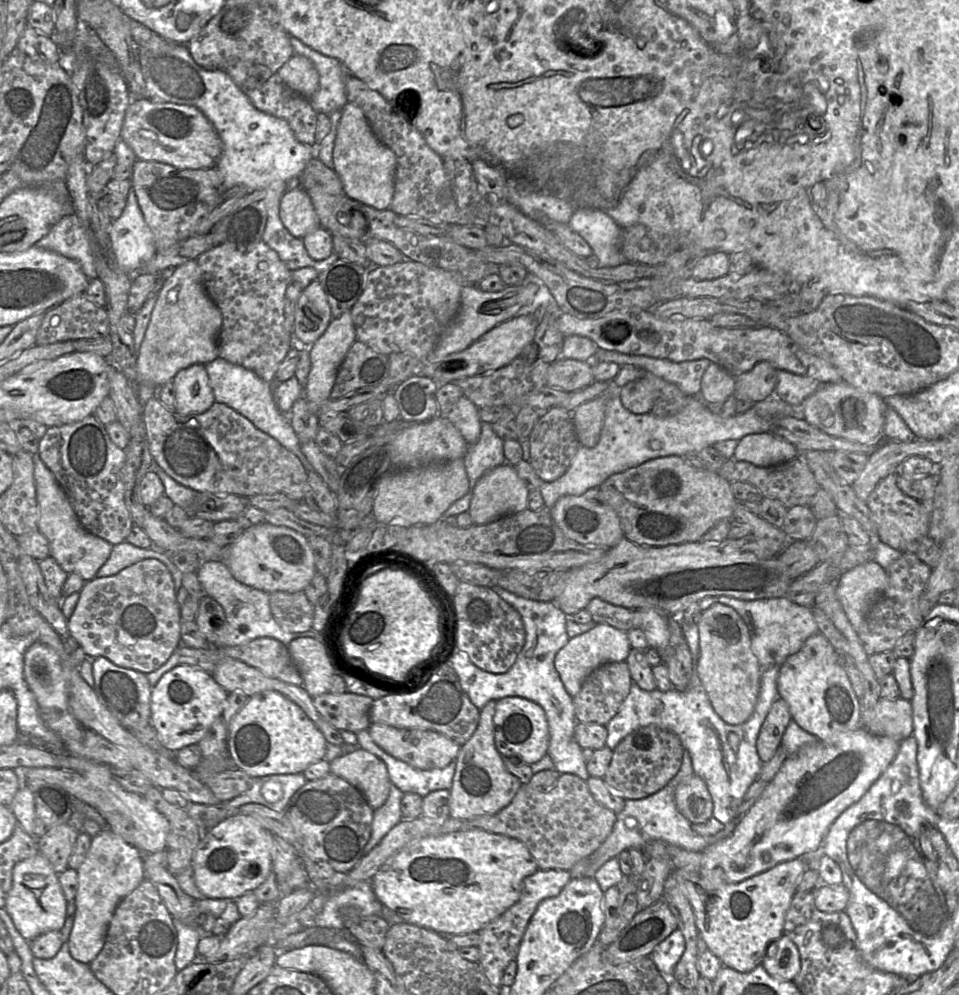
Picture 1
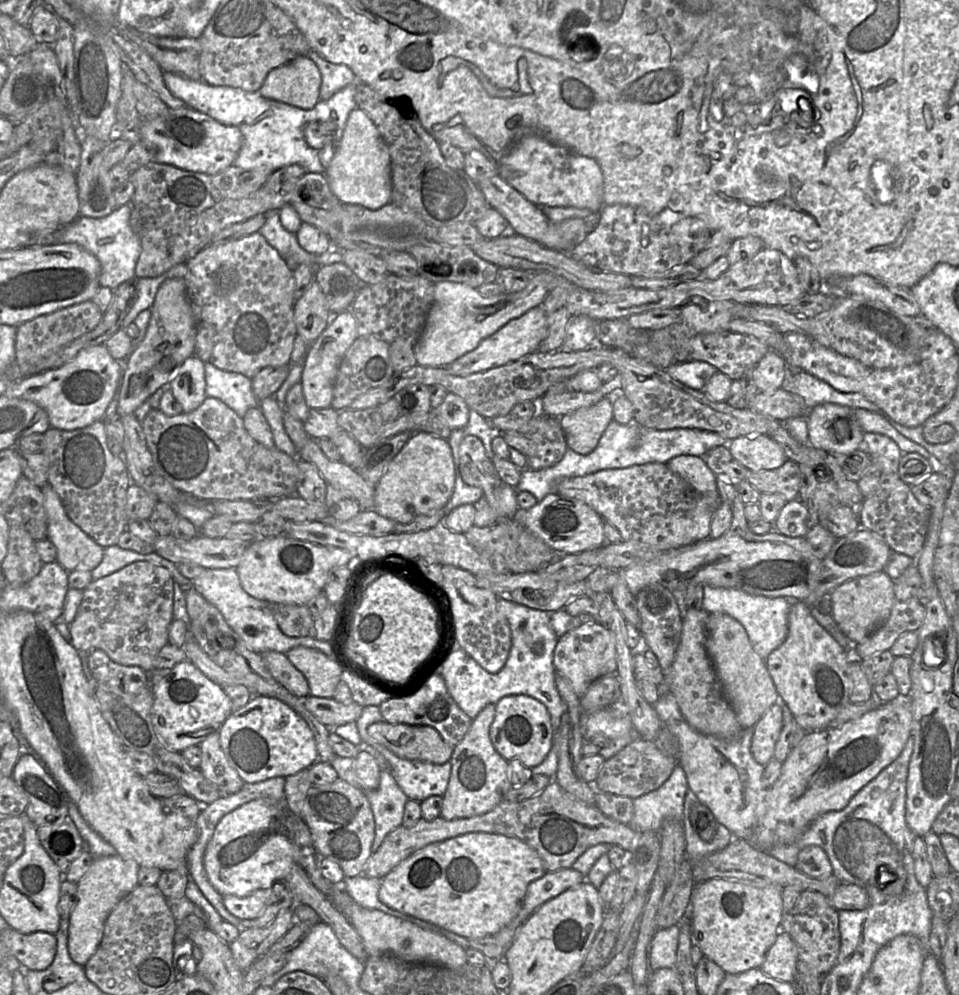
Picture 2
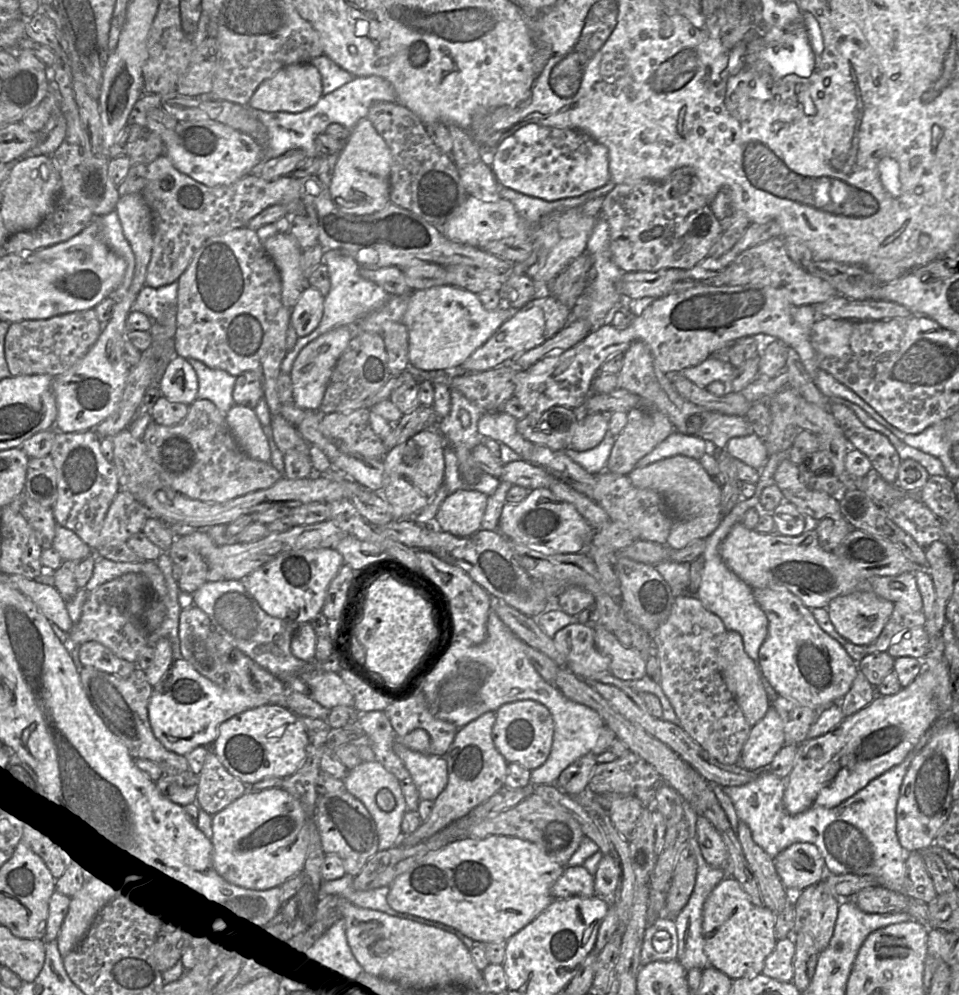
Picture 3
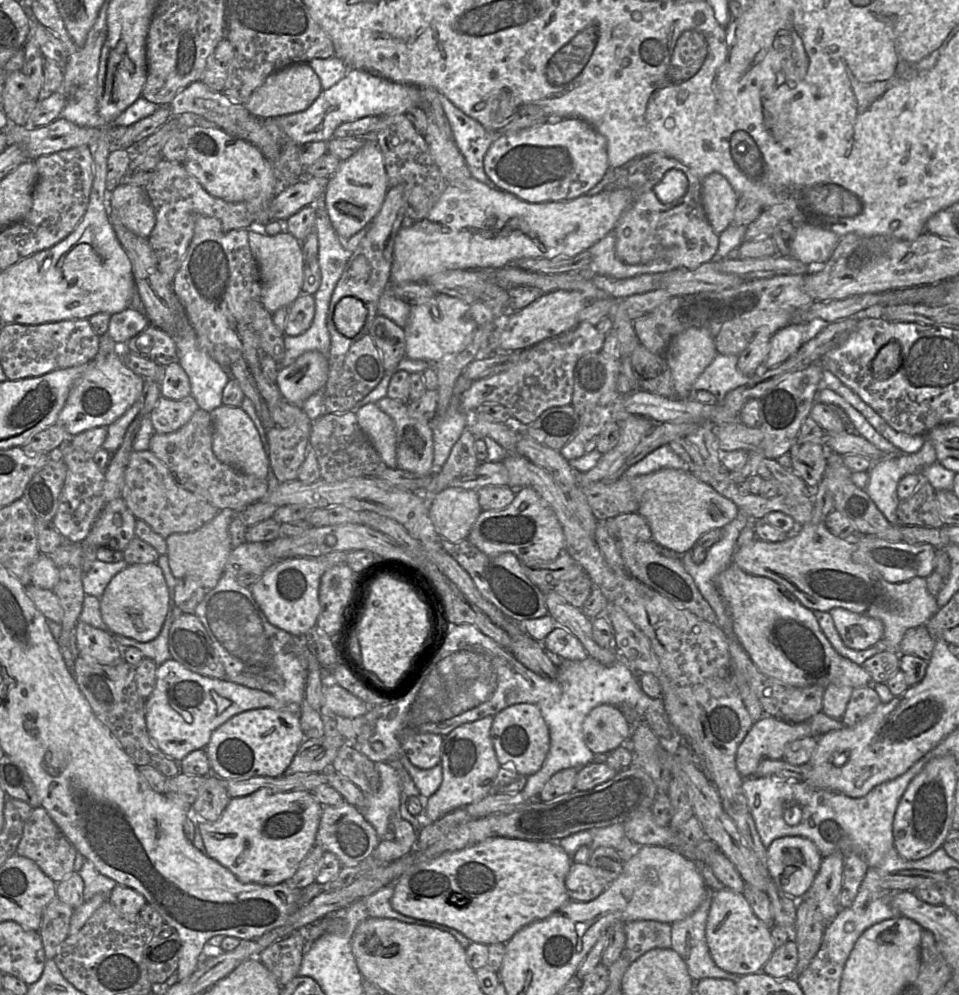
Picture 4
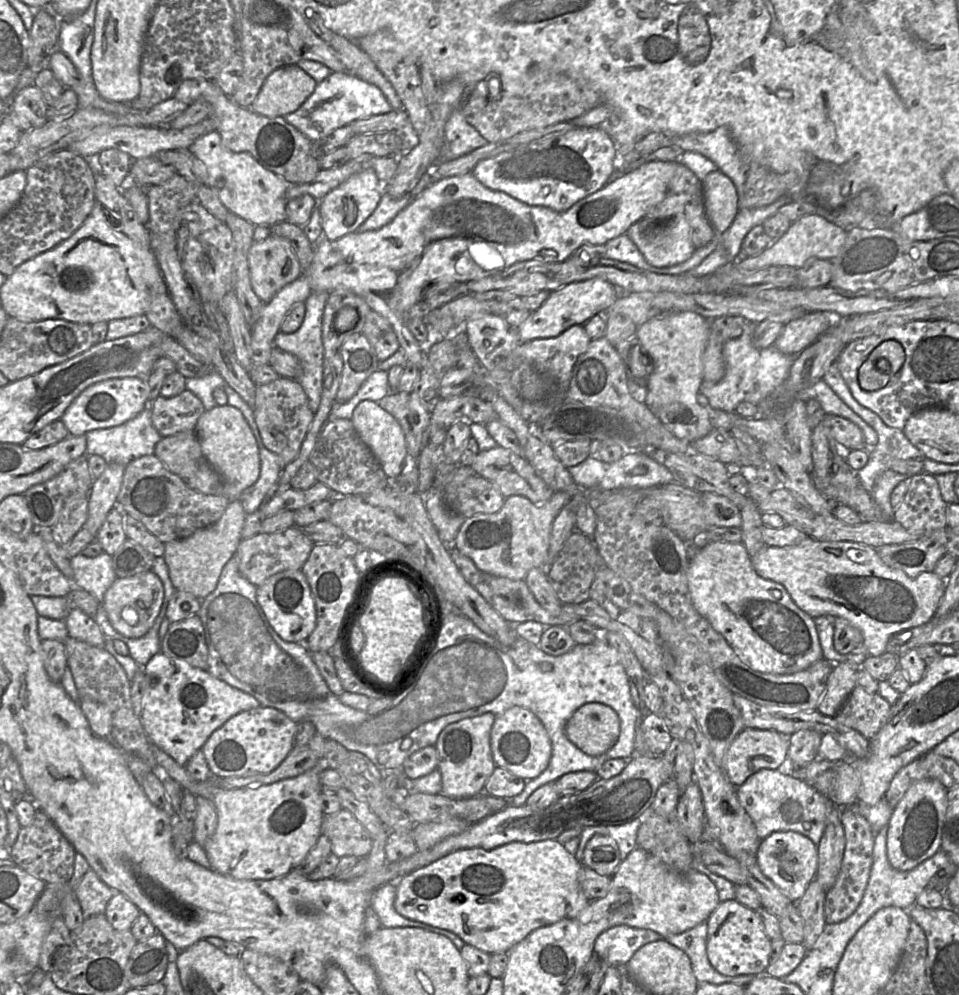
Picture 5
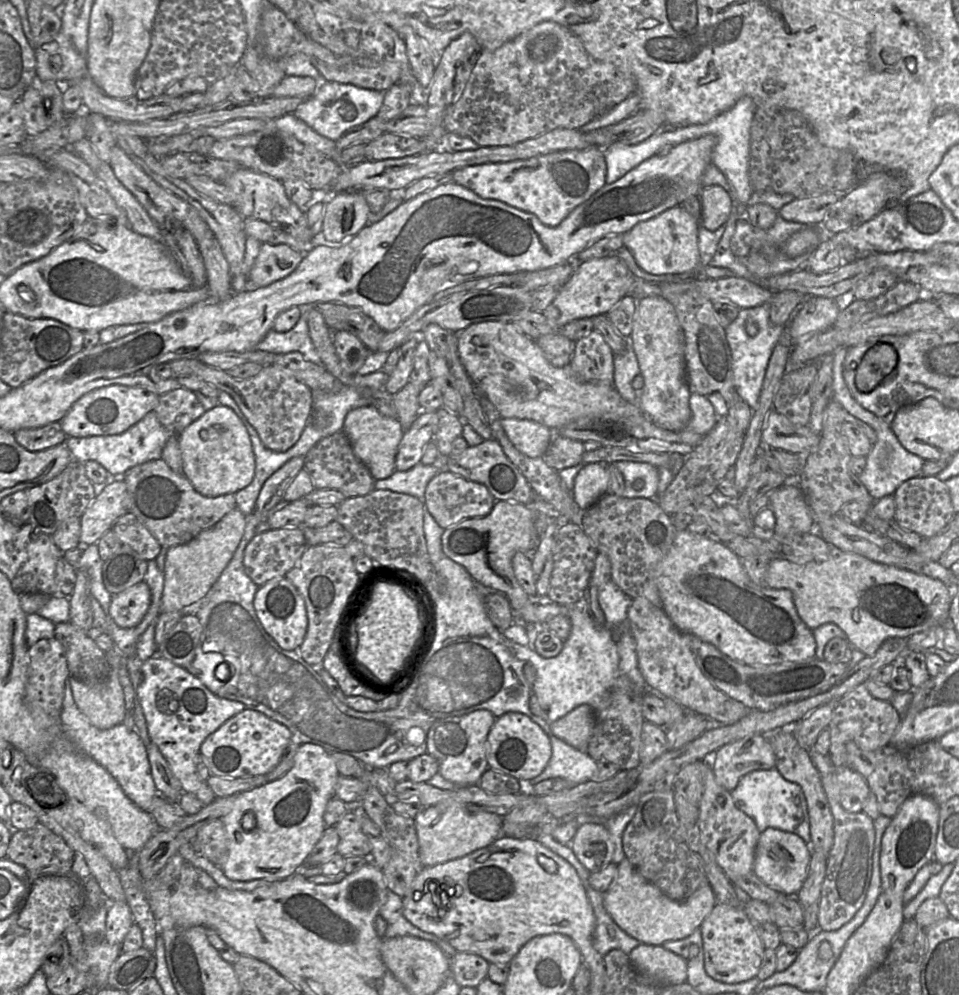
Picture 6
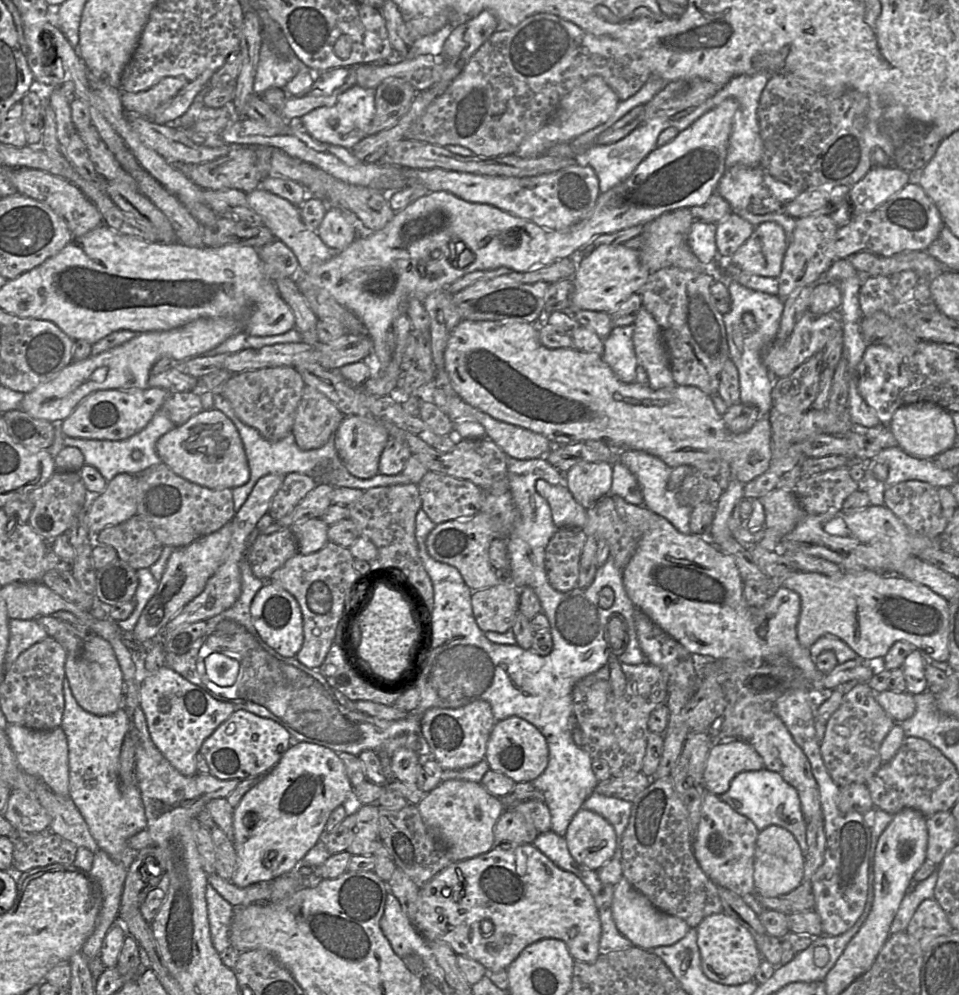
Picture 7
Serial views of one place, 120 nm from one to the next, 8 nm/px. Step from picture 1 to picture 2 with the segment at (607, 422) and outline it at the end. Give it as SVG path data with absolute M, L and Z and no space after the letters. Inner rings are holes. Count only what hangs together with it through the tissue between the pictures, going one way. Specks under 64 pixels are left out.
M613 419L591 453L583 455L568 448L563 459L553 467L538 471L526 467L522 469L521 479L515 489L518 492L531 492L539 502L548 494L557 493L558 483L564 478L579 477L601 470L622 469L647 463L667 463L680 455L701 457L708 450L727 443L728 441L712 431L695 428L655 430L643 427L634 420L627 424L620 424Z

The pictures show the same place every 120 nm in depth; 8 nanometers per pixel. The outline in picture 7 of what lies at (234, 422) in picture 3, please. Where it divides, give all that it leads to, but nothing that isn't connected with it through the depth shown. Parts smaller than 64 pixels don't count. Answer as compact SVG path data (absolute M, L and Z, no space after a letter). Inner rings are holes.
M220 410L202 411L183 425L174 427L156 443L161 461L176 475L208 489L233 489L246 484L250 469L240 434Z

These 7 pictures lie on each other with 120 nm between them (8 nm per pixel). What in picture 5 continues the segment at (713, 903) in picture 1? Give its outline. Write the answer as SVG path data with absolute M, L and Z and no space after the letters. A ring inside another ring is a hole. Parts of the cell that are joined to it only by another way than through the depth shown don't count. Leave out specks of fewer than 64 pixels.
M736 899L720 902L707 919L706 951L710 964L725 976L763 976L769 965L771 940L754 910Z

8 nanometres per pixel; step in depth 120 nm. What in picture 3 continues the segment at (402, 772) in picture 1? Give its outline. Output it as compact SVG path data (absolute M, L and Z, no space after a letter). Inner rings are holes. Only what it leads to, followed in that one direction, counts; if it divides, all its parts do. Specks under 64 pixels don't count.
M396 741L394 752L410 773L420 800L434 801L448 782L448 766L445 756L422 754Z

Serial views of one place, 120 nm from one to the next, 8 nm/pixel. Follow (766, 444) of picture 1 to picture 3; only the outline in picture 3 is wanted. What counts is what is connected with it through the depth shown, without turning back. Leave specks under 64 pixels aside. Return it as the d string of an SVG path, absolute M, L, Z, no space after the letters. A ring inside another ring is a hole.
M753 432L732 438L724 449L732 457L756 470L762 469L769 458L763 439Z

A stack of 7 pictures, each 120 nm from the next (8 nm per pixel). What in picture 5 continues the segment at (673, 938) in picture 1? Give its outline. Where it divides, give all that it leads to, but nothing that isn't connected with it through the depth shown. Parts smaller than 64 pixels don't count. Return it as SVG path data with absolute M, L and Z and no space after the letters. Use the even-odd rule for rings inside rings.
M618 925L603 931L595 940L594 955L612 967L626 967L643 945L663 939L652 930Z

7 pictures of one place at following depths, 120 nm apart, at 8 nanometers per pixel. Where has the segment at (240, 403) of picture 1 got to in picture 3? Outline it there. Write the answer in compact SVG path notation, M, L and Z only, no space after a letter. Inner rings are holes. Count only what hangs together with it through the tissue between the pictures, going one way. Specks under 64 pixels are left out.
M187 359L198 378L197 399L207 399L226 414L235 405L232 392L236 377L224 370L210 368L196 359Z

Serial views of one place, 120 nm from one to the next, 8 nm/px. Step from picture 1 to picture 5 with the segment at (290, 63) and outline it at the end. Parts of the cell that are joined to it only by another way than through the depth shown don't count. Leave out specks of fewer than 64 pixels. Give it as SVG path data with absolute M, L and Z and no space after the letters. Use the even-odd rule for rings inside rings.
M297 64L274 70L249 107L267 117L284 117L297 110L314 92L317 82Z

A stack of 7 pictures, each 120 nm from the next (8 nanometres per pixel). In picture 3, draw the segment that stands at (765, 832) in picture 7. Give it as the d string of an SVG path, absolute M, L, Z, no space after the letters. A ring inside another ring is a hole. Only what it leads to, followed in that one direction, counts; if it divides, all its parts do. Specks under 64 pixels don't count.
M794 843L775 856L773 862L782 884L793 897L827 875L825 861L811 843Z

